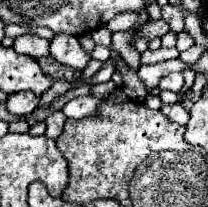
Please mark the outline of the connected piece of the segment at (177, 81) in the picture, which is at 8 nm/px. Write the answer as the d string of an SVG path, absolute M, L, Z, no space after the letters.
M173 72L173 74L165 76L165 78L161 78L159 88L161 88L161 90L171 90L171 92L181 92L183 84L185 84L183 74L181 74L181 72Z

